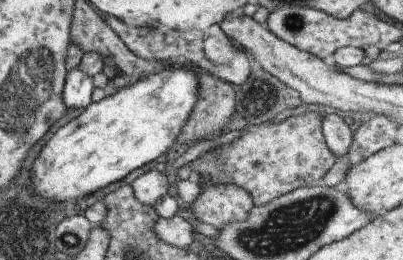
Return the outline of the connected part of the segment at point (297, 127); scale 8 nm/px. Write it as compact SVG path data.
M310 112L287 118L275 126L263 123L243 127L241 129L245 132L237 141L219 146L215 153L209 150L191 162L191 180L213 181L216 185L233 181L234 185L239 185L251 195L252 204L257 206L266 205L273 198L297 187L317 184L327 170L340 160L326 147L320 120L321 117Z

